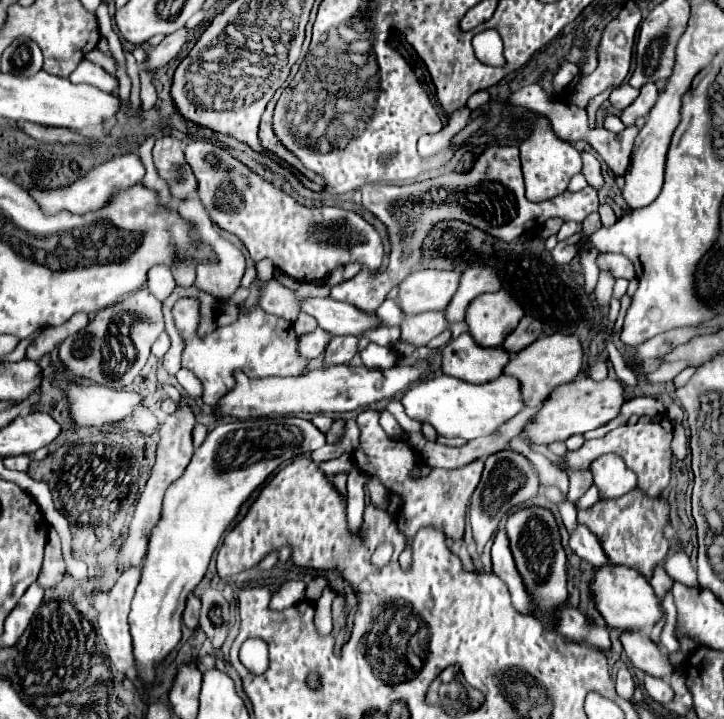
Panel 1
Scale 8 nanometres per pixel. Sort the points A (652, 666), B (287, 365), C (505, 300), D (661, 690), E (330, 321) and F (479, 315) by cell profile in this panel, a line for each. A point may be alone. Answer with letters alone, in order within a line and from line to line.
A
B
C F
D
E

